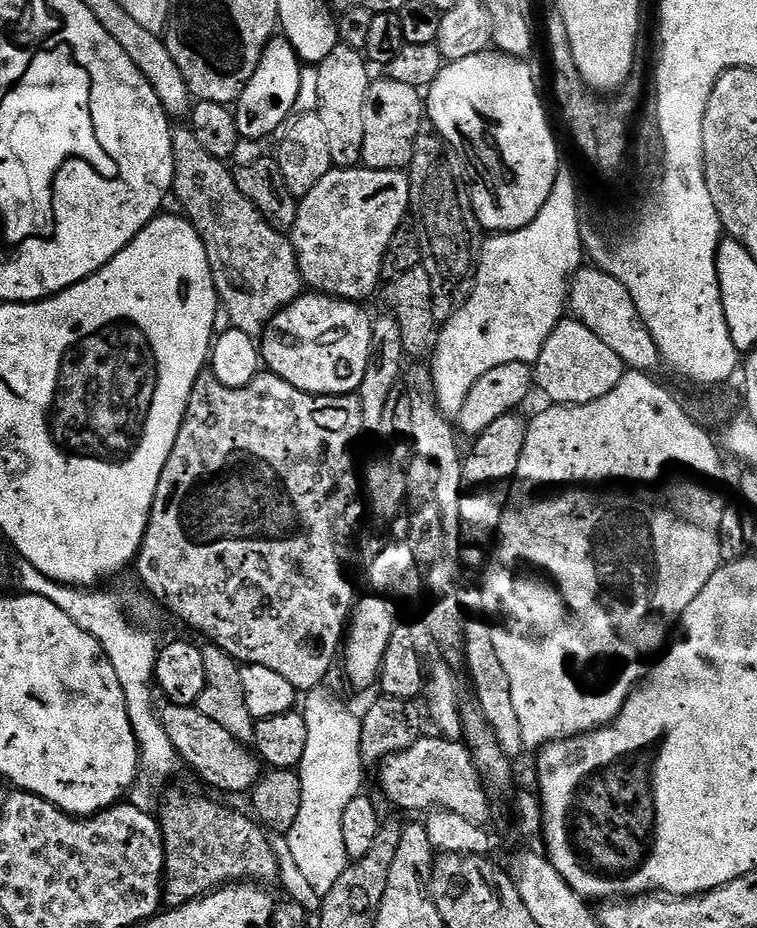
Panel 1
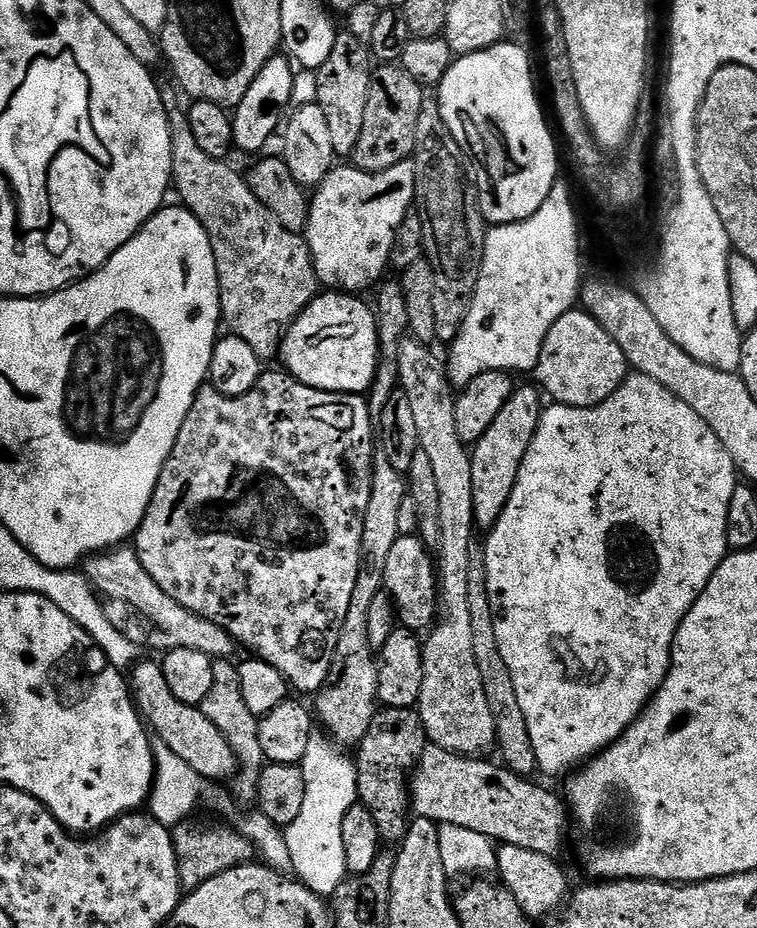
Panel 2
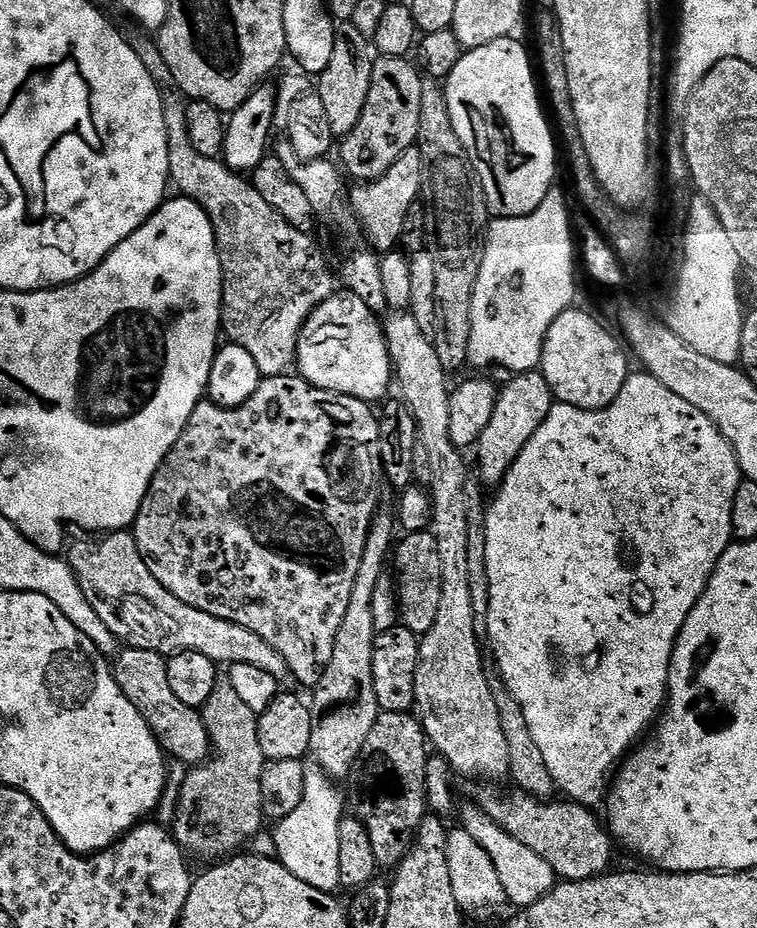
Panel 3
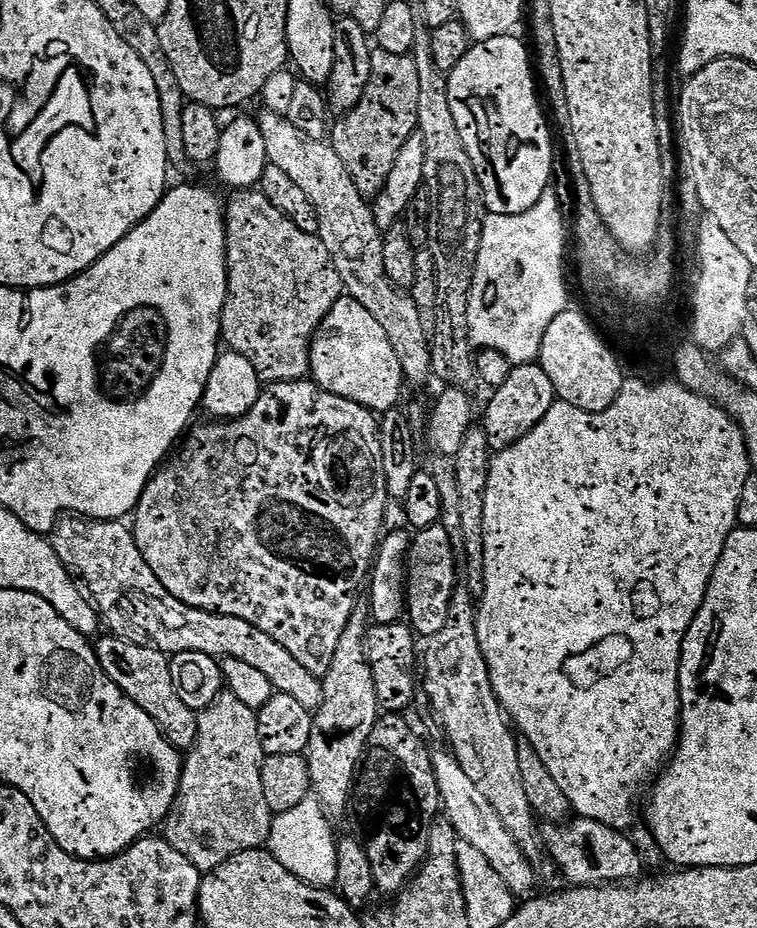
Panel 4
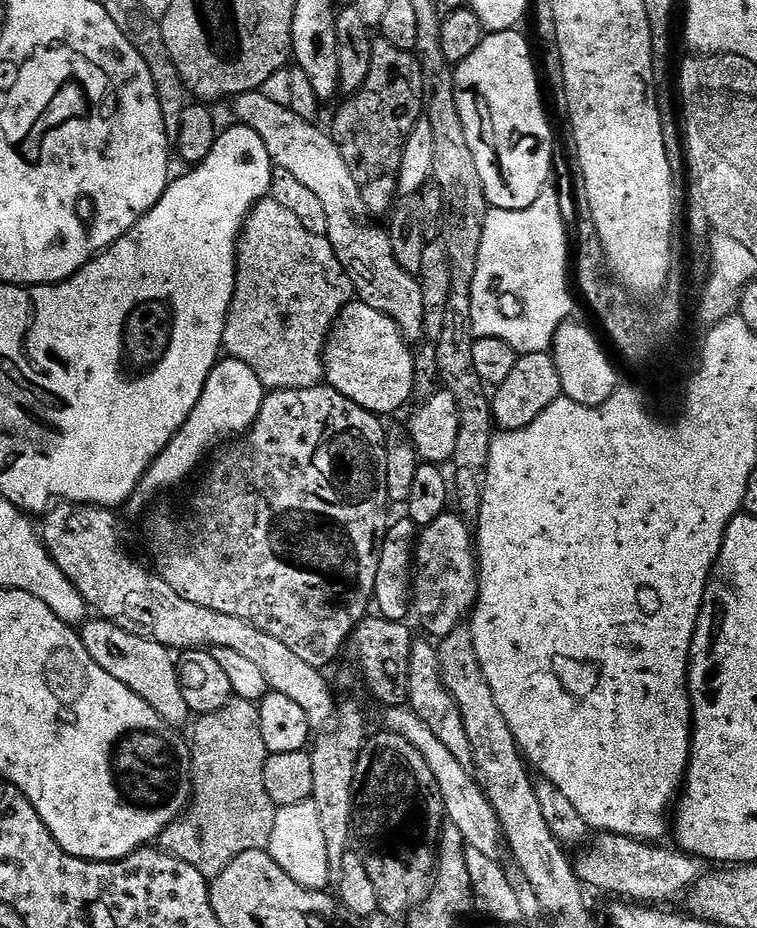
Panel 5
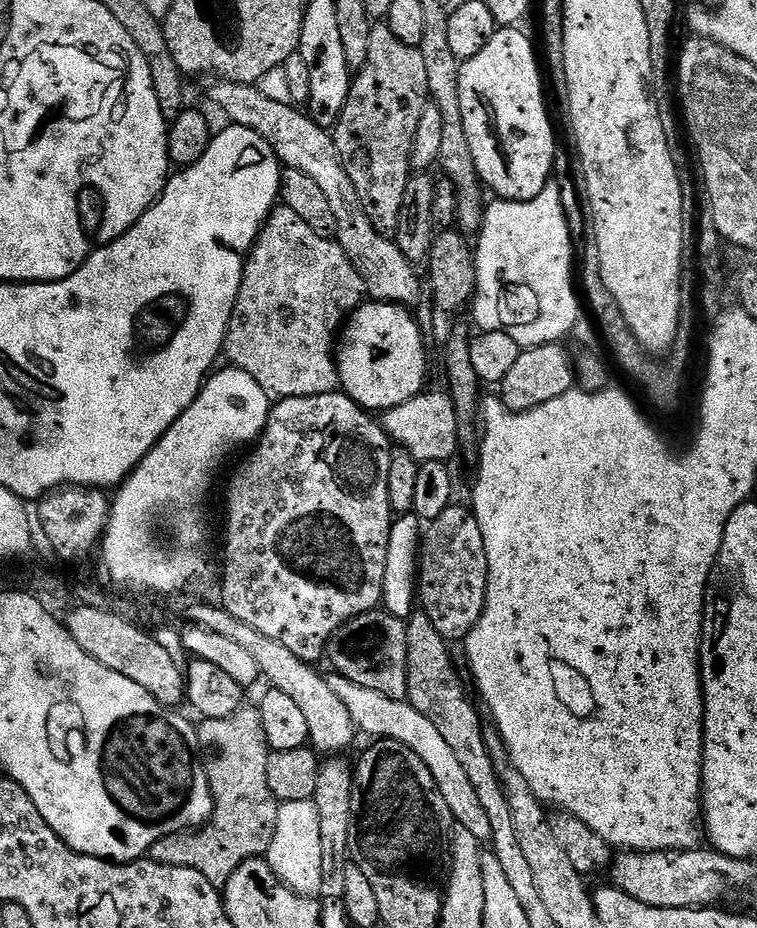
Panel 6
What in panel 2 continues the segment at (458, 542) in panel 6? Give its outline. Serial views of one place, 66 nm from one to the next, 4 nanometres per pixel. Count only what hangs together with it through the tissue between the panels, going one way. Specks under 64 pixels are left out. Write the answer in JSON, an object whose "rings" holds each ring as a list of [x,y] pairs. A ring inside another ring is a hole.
{"rings":[[[400,535],[390,549],[384,571],[384,592],[396,609],[397,621],[417,634],[431,629],[438,616],[438,568],[433,553],[428,552],[429,545],[419,535]]]}

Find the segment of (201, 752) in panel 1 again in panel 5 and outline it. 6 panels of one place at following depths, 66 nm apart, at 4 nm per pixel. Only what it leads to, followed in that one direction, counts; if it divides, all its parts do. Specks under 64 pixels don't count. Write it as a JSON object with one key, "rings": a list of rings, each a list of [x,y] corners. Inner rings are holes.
{"rings":[[[103,618],[85,620],[79,634],[86,650],[90,650],[90,658],[94,658],[106,674],[118,678],[118,682],[134,690],[134,694],[138,694],[138,698],[142,698],[142,702],[146,702],[146,706],[150,706],[150,710],[154,710],[154,714],[162,717],[169,726],[181,726],[190,719],[186,698],[182,698],[178,682],[177,657],[165,644],[130,634],[112,620]]]}

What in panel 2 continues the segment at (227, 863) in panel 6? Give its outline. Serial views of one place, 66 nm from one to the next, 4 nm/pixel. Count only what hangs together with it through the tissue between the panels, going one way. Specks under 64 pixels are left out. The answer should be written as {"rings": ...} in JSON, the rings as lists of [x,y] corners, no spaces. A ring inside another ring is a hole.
{"rings":[[[228,658],[213,659],[213,685],[210,686],[210,691],[206,693],[206,698],[198,707],[202,710],[202,714],[206,714],[206,718],[210,718],[210,722],[214,722],[214,726],[218,726],[218,730],[222,730],[226,742],[230,742],[230,750],[234,750],[236,763],[240,767],[234,777],[235,799],[240,802],[243,800],[252,802],[256,798],[260,770],[265,767],[266,761],[262,754],[261,743],[258,742],[259,719],[242,699],[242,682],[238,682],[238,667],[235,663],[231,664],[232,662]]]}

